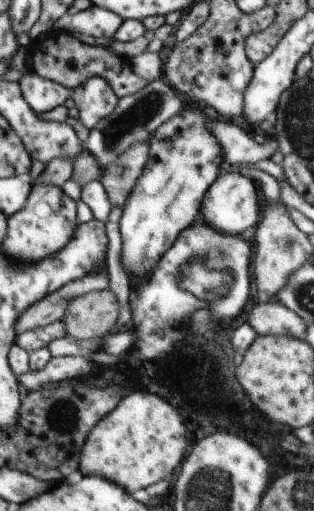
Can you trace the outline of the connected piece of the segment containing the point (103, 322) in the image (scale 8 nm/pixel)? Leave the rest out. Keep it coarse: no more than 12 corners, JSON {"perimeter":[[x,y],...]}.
{"perimeter":[[108,288],[75,298],[62,321],[85,341],[108,335],[119,302]]}

